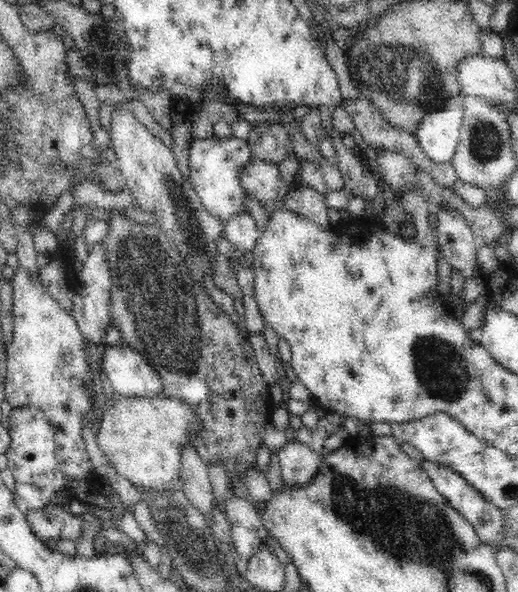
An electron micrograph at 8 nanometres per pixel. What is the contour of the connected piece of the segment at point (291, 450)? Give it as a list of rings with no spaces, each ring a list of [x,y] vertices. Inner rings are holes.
[[[289,440],[278,453],[284,484],[288,489],[303,487],[317,475],[323,459],[310,447]]]

